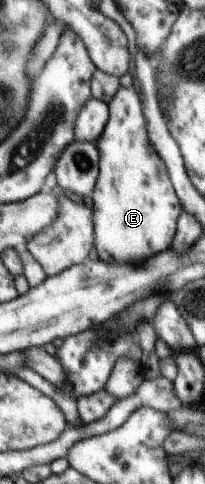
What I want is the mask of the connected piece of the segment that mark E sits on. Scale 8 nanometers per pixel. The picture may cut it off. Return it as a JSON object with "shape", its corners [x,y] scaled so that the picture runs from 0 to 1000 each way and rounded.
{"shape":[[[585,178],[546,207],[522,213],[537,219],[522,262],[488,287],[463,291],[488,320],[483,360],[444,409],[459,424],[463,510],[498,539],[654,548],[654,539],[663,545],[702,543],[761,523],[820,519],[849,502],[849,481],[868,481],[873,452],[898,438],[868,401],[849,399],[854,384],[820,357],[815,339],[780,324],[717,273],[717,244],[693,229],[693,211],[649,180]]]}

